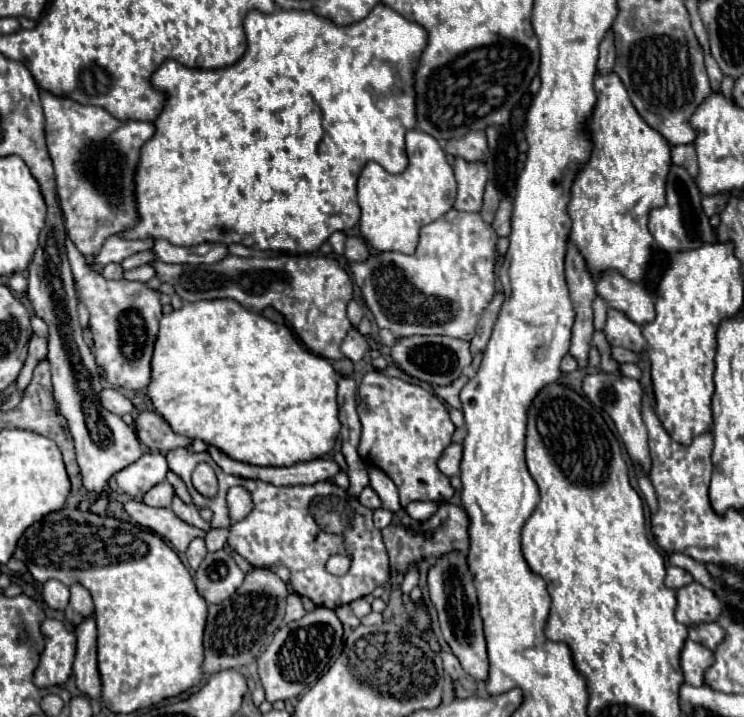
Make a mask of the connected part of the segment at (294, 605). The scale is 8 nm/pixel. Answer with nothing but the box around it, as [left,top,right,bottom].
[283,595,305,623]

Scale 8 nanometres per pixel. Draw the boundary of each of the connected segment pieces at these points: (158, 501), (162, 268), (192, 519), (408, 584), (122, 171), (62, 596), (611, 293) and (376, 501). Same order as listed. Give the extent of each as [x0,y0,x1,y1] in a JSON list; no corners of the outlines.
[[143,481,175,507],[121,251,353,359],[171,495,211,531],[401,567,419,595],[41,91,153,257],[43,579,69,611],[597,269,653,325],[359,487,381,509]]

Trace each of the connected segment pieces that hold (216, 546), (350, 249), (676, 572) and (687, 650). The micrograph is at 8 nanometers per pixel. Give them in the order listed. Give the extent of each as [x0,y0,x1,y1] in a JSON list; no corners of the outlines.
[[205,529,229,551],[345,237,369,261],[665,567,693,589],[681,641,713,685]]

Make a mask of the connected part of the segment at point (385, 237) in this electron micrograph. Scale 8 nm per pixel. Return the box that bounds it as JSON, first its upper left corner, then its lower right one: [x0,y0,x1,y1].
[357,129,457,255]

